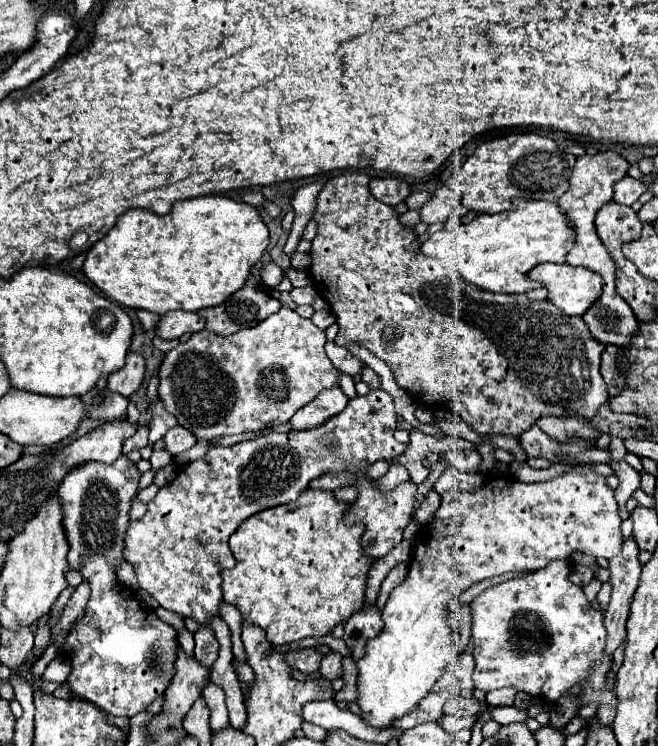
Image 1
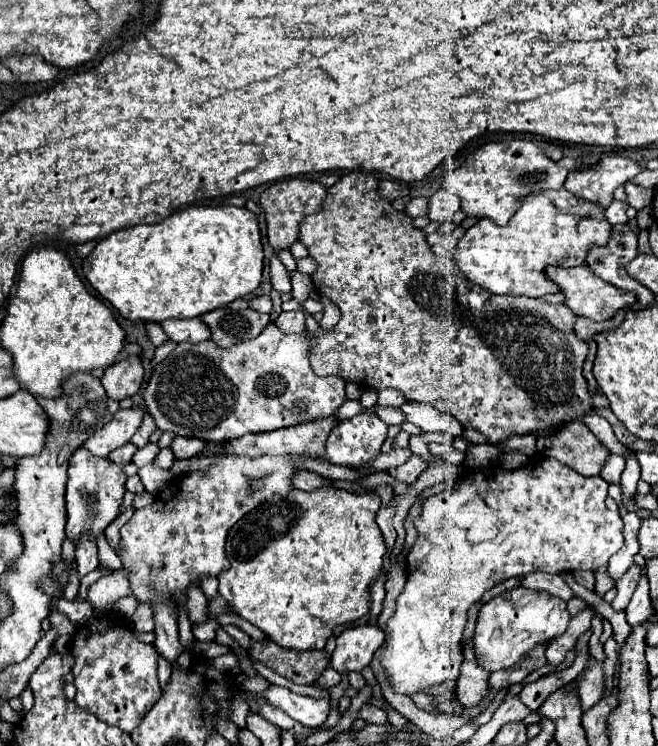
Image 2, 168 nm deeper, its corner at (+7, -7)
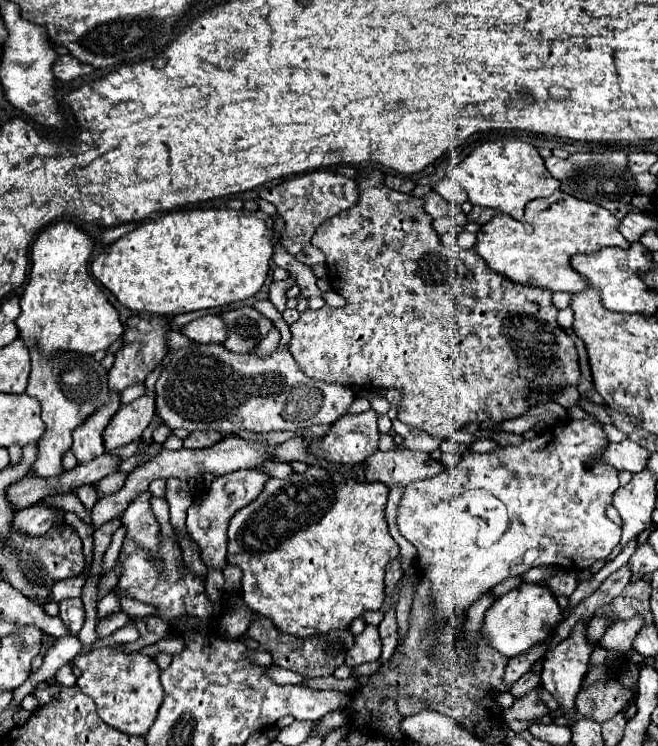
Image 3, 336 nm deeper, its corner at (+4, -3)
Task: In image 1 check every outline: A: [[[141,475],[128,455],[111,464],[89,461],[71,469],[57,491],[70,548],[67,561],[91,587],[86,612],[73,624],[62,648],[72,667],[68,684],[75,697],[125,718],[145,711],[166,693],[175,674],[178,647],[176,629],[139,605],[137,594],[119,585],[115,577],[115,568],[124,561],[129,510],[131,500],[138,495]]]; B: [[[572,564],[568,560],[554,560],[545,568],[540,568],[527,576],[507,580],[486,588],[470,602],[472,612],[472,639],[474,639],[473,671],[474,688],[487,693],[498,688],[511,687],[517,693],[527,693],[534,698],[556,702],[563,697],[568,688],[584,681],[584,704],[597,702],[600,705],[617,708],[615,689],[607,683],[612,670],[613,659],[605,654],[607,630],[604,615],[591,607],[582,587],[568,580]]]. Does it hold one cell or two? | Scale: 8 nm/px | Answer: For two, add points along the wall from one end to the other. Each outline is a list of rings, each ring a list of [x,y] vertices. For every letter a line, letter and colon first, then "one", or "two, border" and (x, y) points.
A: one
B: one

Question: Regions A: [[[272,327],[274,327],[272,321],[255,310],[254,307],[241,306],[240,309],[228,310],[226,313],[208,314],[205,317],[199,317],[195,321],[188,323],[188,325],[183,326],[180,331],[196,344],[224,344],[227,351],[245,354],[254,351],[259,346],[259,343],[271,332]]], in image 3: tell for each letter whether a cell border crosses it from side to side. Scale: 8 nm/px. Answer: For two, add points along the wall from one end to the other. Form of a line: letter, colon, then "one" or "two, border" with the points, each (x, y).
A: two, border (221, 314), (220, 316), (226, 325), (224, 343)

